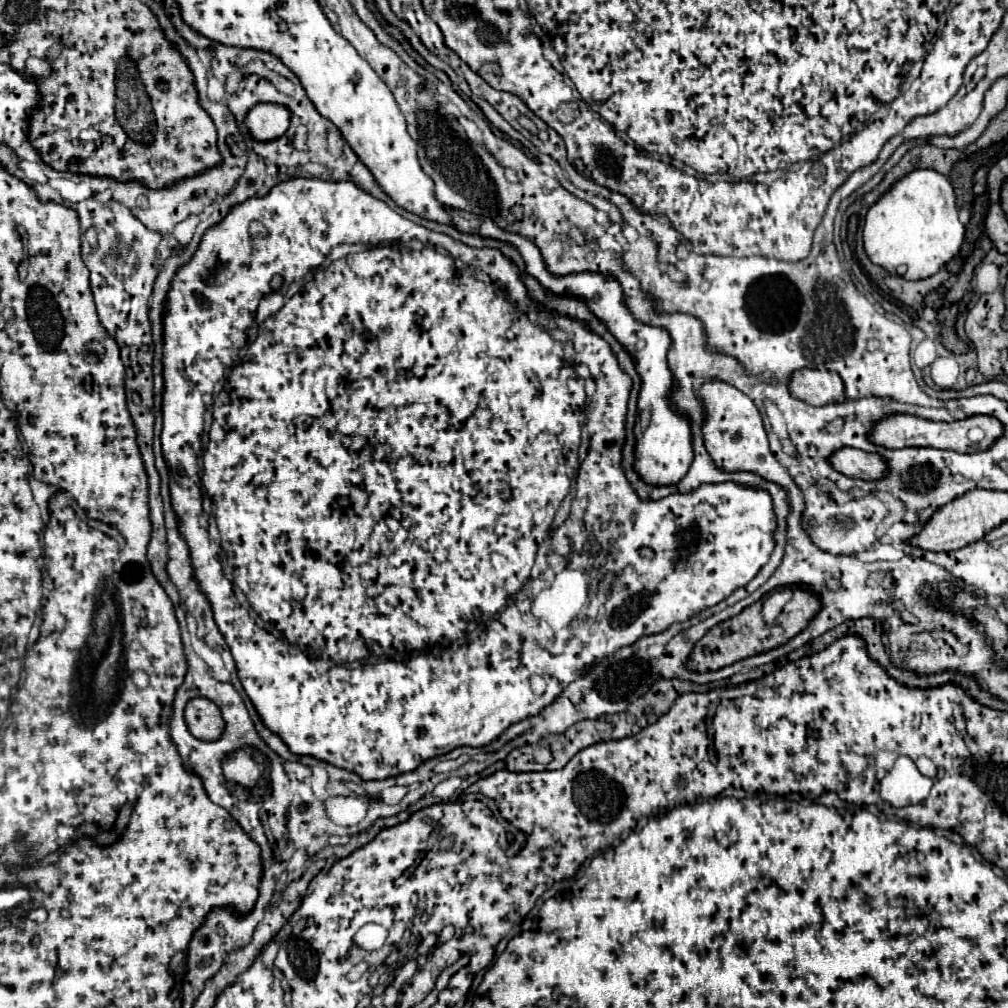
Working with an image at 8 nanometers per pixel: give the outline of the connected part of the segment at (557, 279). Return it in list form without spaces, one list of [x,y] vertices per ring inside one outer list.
[[[457,210],[457,222],[461,222],[461,220],[465,220],[467,224],[469,222],[473,224],[469,230],[463,230],[463,232],[473,232],[473,234],[479,232],[479,236],[505,240],[505,242],[511,242],[513,246],[517,246],[517,250],[521,252],[521,256],[527,264],[527,272],[533,278],[537,278],[551,292],[581,296],[587,302],[593,302],[595,316],[601,318],[607,324],[607,328],[611,330],[611,334],[633,354],[633,358],[637,362],[637,372],[643,380],[637,406],[639,406],[639,410],[651,412],[651,422],[645,430],[639,426],[639,422],[635,424],[635,436],[637,436],[635,468],[641,474],[641,478],[649,484],[677,484],[687,474],[687,470],[693,462],[693,436],[691,436],[691,420],[671,408],[671,392],[673,392],[675,380],[673,380],[673,374],[667,366],[667,350],[671,348],[669,332],[665,328],[643,324],[633,316],[633,312],[627,306],[625,292],[623,292],[621,284],[617,282],[617,278],[601,274],[601,272],[589,272],[589,270],[587,272],[573,272],[567,276],[555,276],[547,270],[547,264],[543,262],[539,248],[531,240],[523,238],[521,234],[513,234],[513,232],[499,228],[491,218],[479,218],[477,214]]]

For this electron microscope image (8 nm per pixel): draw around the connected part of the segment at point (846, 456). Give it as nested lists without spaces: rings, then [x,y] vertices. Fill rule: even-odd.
[[[841,448],[833,454],[831,464],[837,472],[859,478],[859,480],[879,480],[887,474],[887,462],[881,454],[863,452],[857,448]]]

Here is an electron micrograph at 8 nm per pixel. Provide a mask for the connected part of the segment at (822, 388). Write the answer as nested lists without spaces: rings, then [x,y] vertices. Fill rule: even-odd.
[[[797,370],[791,378],[789,386],[791,394],[811,406],[835,404],[845,398],[843,380],[837,372],[821,372],[821,370]]]

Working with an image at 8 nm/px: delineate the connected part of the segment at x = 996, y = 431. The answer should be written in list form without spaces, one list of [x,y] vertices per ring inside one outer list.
[[[891,414],[885,416],[873,428],[871,440],[885,448],[905,448],[905,446],[931,446],[955,452],[983,452],[993,446],[995,440],[1003,436],[1003,424],[993,416],[971,416],[957,422],[931,422],[911,414]]]

